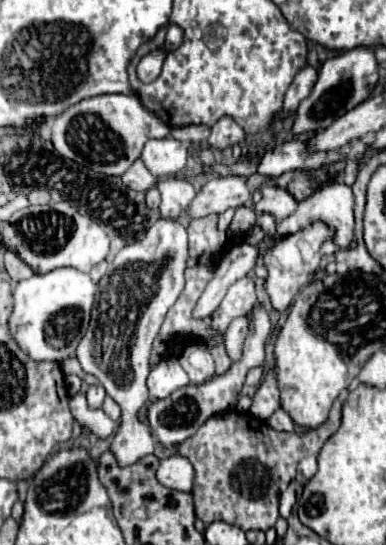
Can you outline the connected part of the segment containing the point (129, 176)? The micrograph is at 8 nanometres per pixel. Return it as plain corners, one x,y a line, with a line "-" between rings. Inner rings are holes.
136,160
124,174
122,174
122,182
126,184
126,188
134,188
134,190
150,190
156,184
156,176
152,176
148,172
148,168
144,166
142,160

